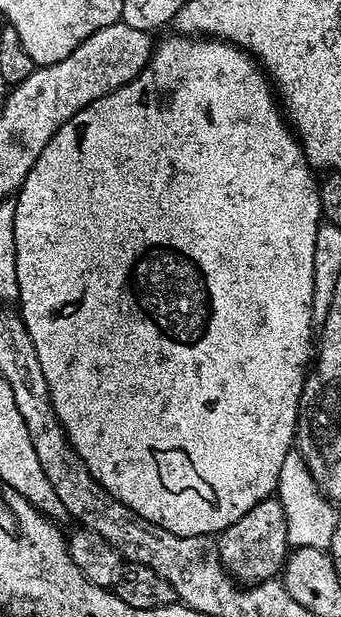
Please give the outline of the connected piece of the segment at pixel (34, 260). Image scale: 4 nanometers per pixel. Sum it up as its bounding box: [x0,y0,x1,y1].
[16,35,323,537]

